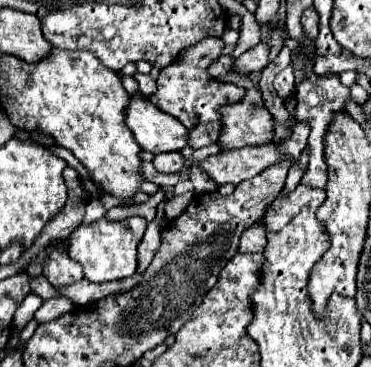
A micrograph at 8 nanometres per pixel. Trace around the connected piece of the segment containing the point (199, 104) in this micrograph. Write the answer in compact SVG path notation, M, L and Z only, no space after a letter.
M204 38L200 44L184 50L178 60L174 60L168 68L164 68L158 76L158 92L150 96L152 104L156 104L162 112L178 118L188 130L194 132L194 150L202 146L210 146L216 142L220 134L220 108L226 104L236 104L244 96L244 88L234 84L216 82L208 76L208 66L212 60L220 56L224 42L220 38Z

